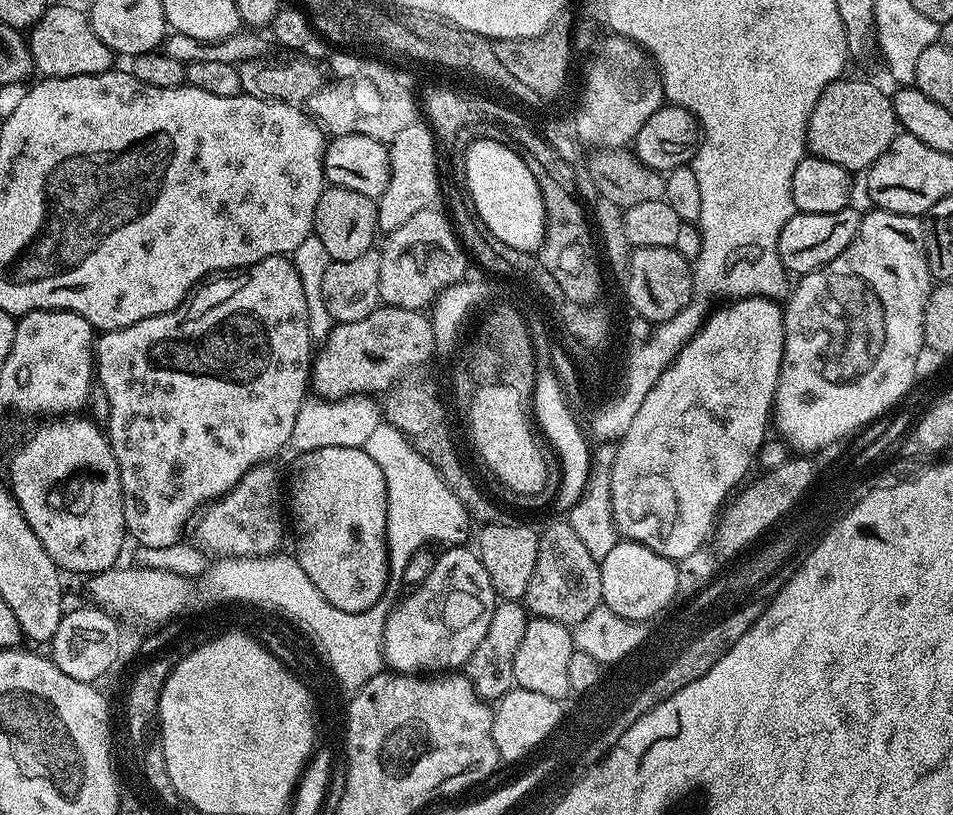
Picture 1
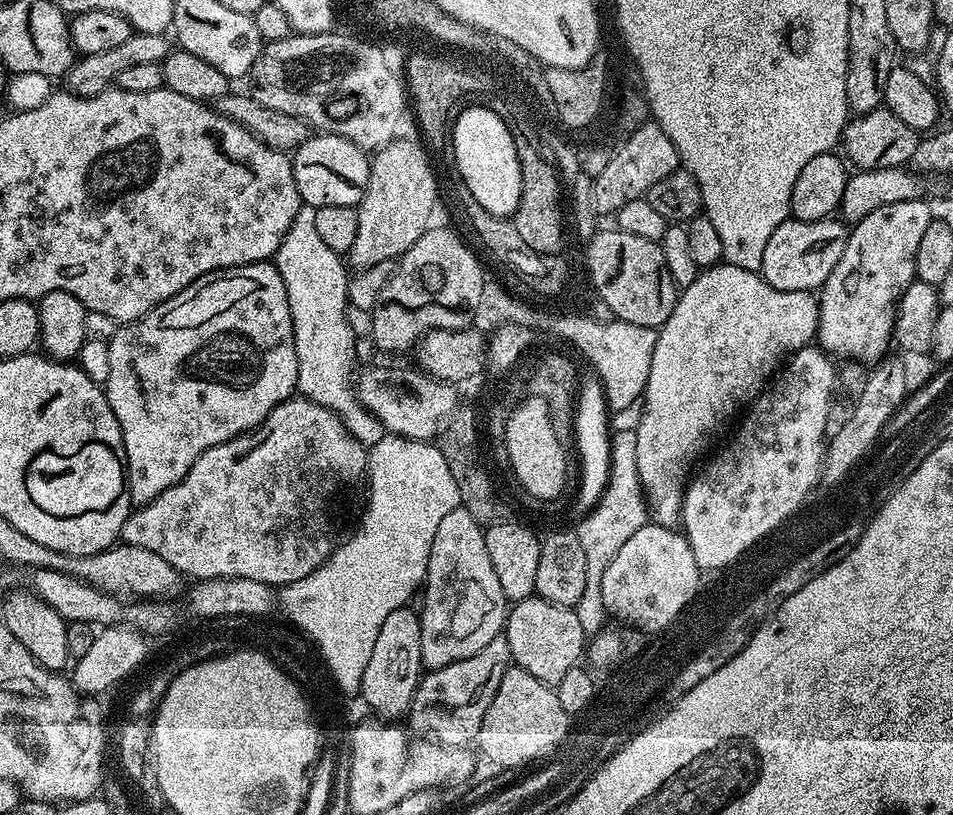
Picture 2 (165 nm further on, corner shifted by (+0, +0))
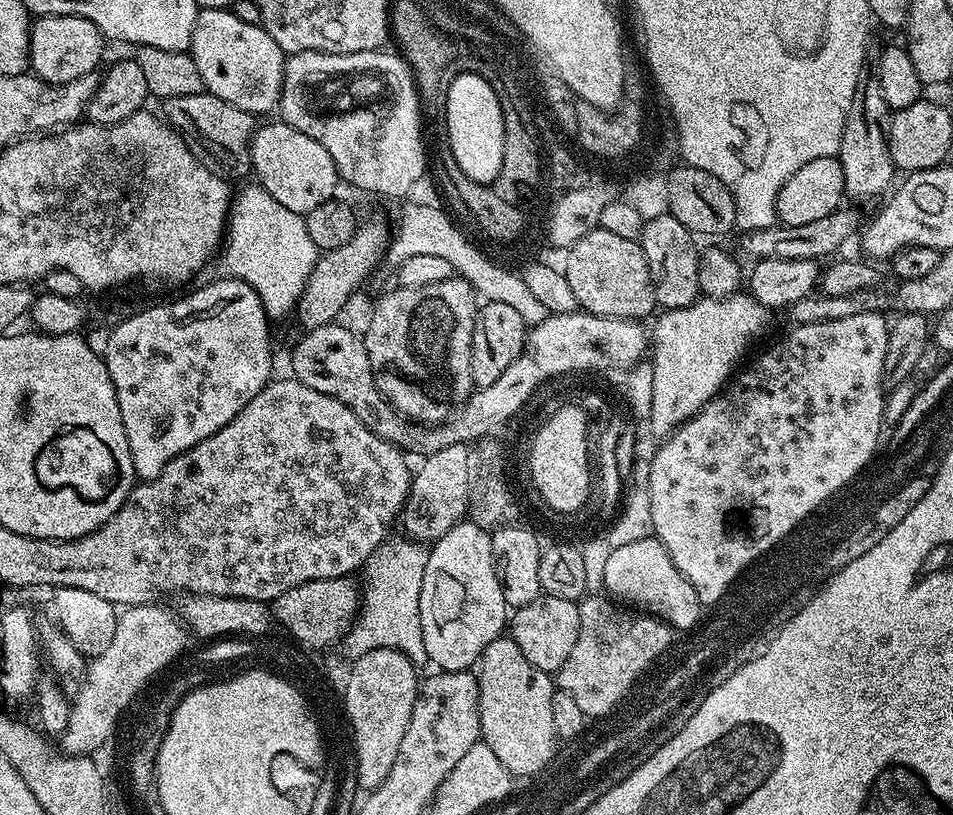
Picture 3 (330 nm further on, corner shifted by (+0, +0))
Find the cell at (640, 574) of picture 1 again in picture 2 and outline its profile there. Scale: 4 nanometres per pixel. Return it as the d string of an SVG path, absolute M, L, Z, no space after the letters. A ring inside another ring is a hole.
M649 522L636 531L622 550L614 554L614 562L606 566L606 574L602 574L602 602L606 606L609 617L621 620L633 629L642 632L662 632L672 628L674 621L697 599L701 591L700 576L702 569L697 566L694 550L690 550L688 539L683 531L676 528L663 528L661 524Z

